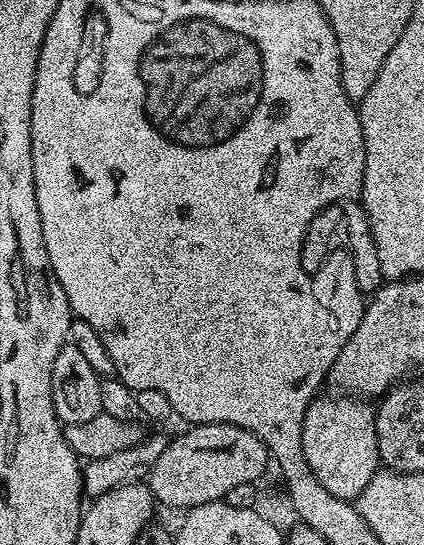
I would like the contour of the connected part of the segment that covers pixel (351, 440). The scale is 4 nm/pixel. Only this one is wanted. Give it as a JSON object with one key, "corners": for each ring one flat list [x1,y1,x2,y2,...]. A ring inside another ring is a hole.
{"corners":[[329,394,315,397,308,405,304,413,304,429,300,433,300,446,316,481,320,481,320,485,338,499,354,501,380,469,375,408,361,397]]}

